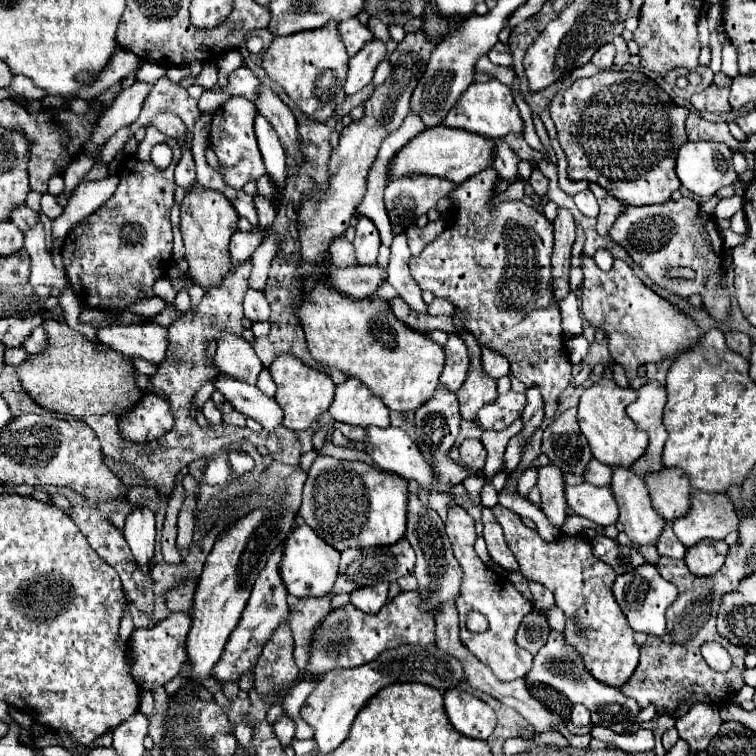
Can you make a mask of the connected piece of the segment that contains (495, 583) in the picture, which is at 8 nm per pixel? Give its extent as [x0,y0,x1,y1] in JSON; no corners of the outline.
[447,506,533,682]

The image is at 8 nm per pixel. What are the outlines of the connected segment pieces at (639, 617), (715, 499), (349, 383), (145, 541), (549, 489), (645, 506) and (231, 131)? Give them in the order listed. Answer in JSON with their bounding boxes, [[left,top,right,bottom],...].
[[613,564,677,636],[673,490,739,548],[329,378,389,426],[123,506,155,570],[537,464,567,528],[613,468,663,544],[209,96,265,190]]

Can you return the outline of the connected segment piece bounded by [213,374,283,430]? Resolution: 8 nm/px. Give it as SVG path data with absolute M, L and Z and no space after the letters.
M219 374L213 386L231 402L231 406L237 412L243 412L245 416L257 420L265 430L281 426L283 420L281 406L275 402L275 398L265 396L257 386L251 386L225 374Z

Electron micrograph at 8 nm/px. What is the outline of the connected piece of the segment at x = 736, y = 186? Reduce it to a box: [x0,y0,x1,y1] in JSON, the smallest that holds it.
[675,140,745,200]

